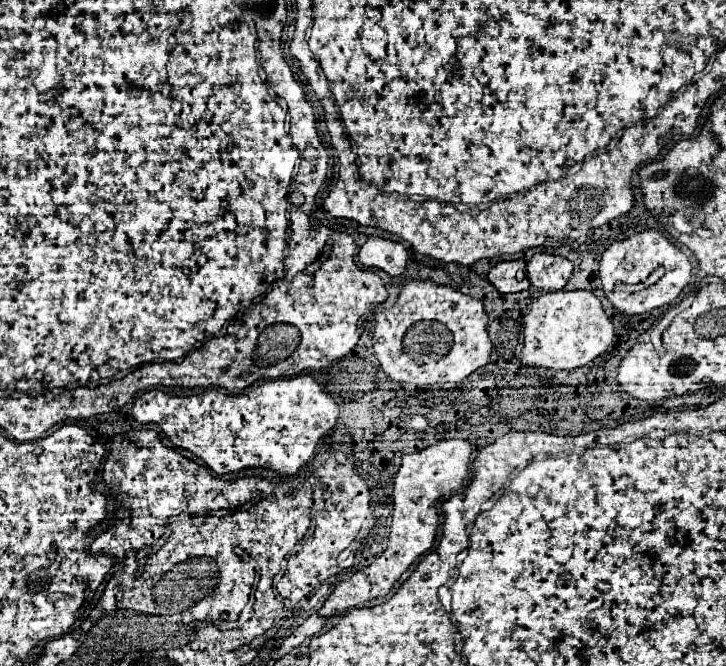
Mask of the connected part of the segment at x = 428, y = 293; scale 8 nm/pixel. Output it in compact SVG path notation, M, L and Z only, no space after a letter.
M413 279L403 285L391 309L375 311L373 349L381 369L393 379L429 389L437 383L459 383L487 365L493 345L487 333L489 317L477 297L469 297L431 279Z

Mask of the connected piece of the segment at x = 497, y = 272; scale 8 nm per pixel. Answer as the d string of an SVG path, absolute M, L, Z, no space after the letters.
M513 259L513 261L501 261L489 271L489 281L501 291L501 293L517 293L523 289L529 289L531 283L527 279L517 281L517 271L525 271L527 263L525 259Z

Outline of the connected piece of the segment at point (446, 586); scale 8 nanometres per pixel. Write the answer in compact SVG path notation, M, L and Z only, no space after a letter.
M457 575L453 578L453 580L450 581L449 579L449 582L445 581L445 583L443 583L443 585L438 588L437 593L441 604L443 607L445 607L445 611L447 611L453 623L455 623L455 619L453 619L453 613L451 613L451 611L453 611L453 609L451 609L451 603L453 603L453 595L451 595L451 591L449 591L449 589L453 587L455 579L457 579Z

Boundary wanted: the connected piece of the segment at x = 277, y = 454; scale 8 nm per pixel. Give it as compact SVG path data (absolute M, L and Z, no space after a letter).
M299 375L293 379L265 381L243 395L223 393L219 389L207 389L197 395L179 397L161 389L149 389L141 393L133 403L133 417L139 423L159 427L175 447L187 449L201 457L207 467L217 475L229 471L241 471L245 467L271 467L281 475L293 475L303 463L311 459L319 439L335 425L339 407L331 395L327 395L311 375Z

